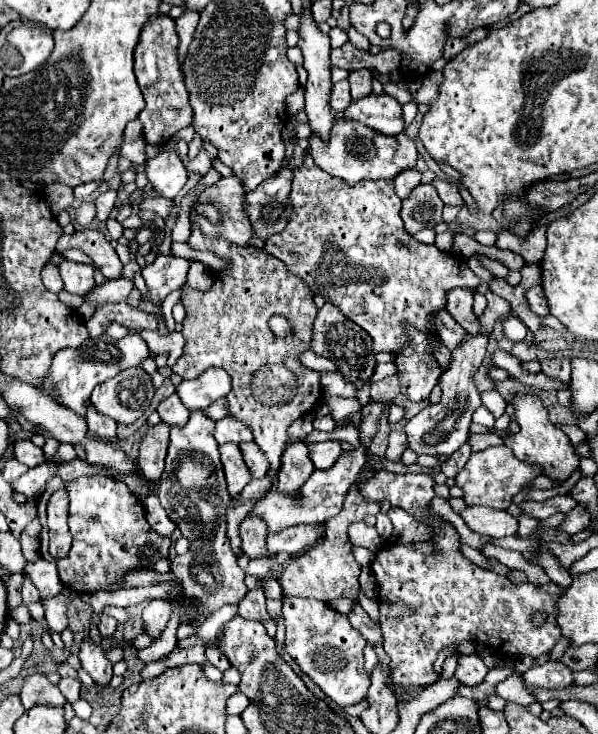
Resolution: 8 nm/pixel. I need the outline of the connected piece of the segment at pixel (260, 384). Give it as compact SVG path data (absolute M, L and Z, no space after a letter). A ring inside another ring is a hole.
M195 225L191 227L187 243L193 249L213 251L219 257L229 259L233 267L231 271L217 273L215 283L205 293L187 285L181 289L181 299L187 309L181 333L187 343L185 353L171 369L183 379L195 379L209 367L223 367L231 375L233 389L227 395L229 415L251 427L255 443L267 455L271 463L267 471L271 491L275 487L283 449L287 447L287 427L295 419L311 413L323 399L319 383L321 373L307 369L299 361L299 355L305 349L311 349L313 321L317 317L313 293L299 277L287 271L283 261L265 251L239 247L221 237L205 237ZM273 315L283 315L289 321L295 329L291 337L277 337L269 329L269 319Z

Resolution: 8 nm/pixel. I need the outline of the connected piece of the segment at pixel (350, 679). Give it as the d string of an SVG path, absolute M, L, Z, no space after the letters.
M283 597L283 621L285 651L331 701L335 701L339 707L347 707L365 699L371 685L369 675L363 669L363 649L367 641L363 641L363 637L351 629L345 615L331 609L323 601Z

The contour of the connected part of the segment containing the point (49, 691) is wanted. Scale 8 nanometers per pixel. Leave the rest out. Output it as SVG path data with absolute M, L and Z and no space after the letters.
M33 673L25 679L21 689L21 701L25 709L31 709L33 705L65 705L65 697L61 695L59 687L49 683L49 679L39 673Z

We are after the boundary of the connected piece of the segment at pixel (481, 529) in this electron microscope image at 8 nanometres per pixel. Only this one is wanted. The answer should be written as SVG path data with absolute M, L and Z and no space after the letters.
M465 507L459 511L459 517L467 527L479 535L489 537L507 537L517 533L517 517L507 511L487 509L487 507Z

